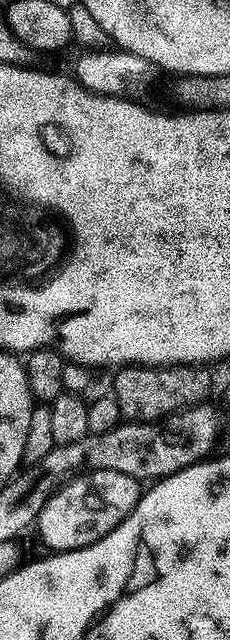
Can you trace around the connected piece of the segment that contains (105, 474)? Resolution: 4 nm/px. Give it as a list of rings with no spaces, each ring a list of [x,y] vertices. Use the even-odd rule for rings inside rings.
[[[116,470],[85,471],[76,476],[41,505],[36,518],[40,534],[53,551],[70,551],[104,538],[138,505],[143,489],[139,481]]]

